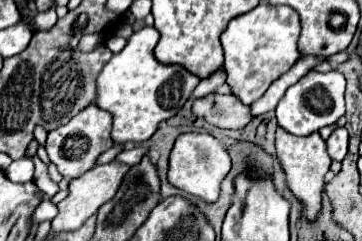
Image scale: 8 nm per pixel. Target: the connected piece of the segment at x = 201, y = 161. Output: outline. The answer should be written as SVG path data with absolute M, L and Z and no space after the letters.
M185 132L181 134L169 156L169 172L167 178L173 186L185 190L191 196L199 196L207 202L215 202L219 196L219 184L231 170L231 158L227 150L211 136L203 132Z

